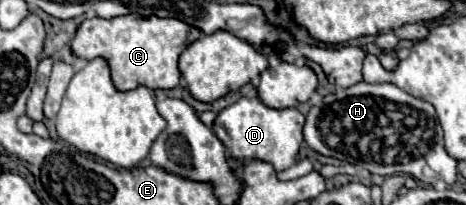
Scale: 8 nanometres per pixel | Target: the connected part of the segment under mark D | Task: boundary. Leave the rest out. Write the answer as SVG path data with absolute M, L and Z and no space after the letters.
M241 97L237 103L225 107L213 125L215 135L231 151L235 159L261 159L283 171L297 161L297 153L303 143L305 117L297 109L271 109L263 105L257 97Z

